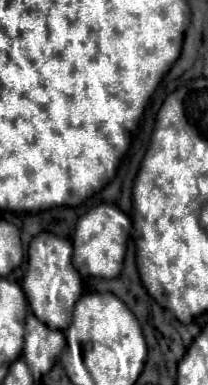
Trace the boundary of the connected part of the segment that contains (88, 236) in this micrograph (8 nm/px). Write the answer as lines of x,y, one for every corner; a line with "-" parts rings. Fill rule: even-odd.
99,204
91,208
77,220
73,236
73,266
81,276
115,278
121,272
125,258
127,234
131,230
131,220
113,204

